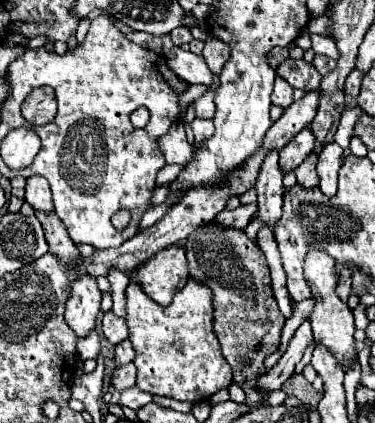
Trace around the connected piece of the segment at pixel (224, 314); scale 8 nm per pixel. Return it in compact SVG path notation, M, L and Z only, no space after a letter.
M216 222L194 230L190 238L186 238L184 248L190 276L214 292L214 330L222 344L222 354L232 366L234 380L244 388L250 404L262 402L254 388L254 378L268 372L264 358L278 350L280 330L286 322L276 306L262 250L242 230L224 230Z

